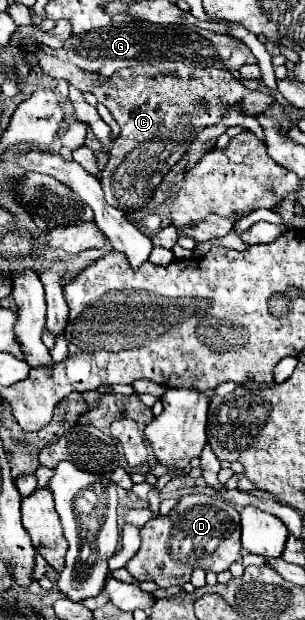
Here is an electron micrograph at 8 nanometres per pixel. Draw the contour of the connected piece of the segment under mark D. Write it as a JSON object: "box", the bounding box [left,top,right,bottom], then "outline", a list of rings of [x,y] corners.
{"box":[125,495,241,587],"outline":[[[185,495],[169,515],[151,519],[141,529],[141,549],[125,565],[137,581],[153,581],[159,587],[181,585],[191,579],[195,567],[221,573],[233,561],[241,561],[239,513],[217,495]]]}

